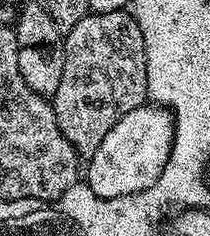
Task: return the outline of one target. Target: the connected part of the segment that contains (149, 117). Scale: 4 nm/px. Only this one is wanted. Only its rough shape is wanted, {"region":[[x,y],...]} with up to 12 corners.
{"region":[[128,111],[88,158],[85,184],[112,199],[160,179],[174,115]]}

